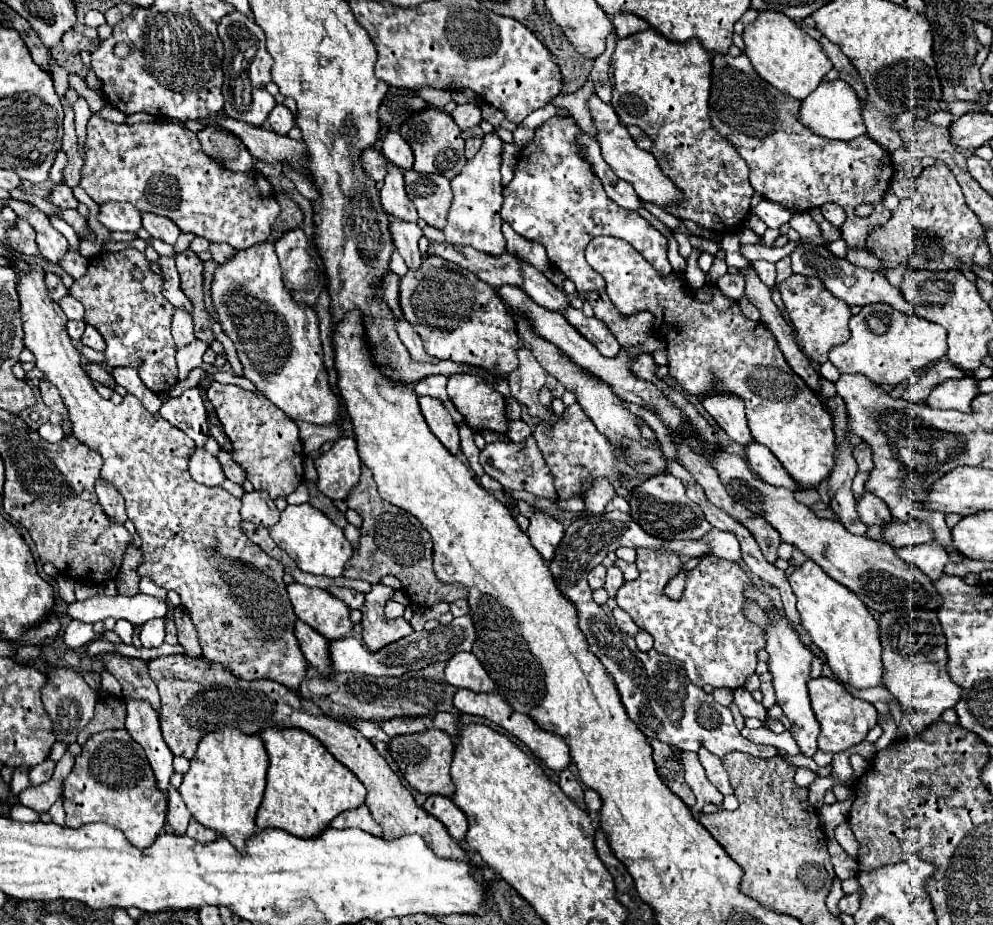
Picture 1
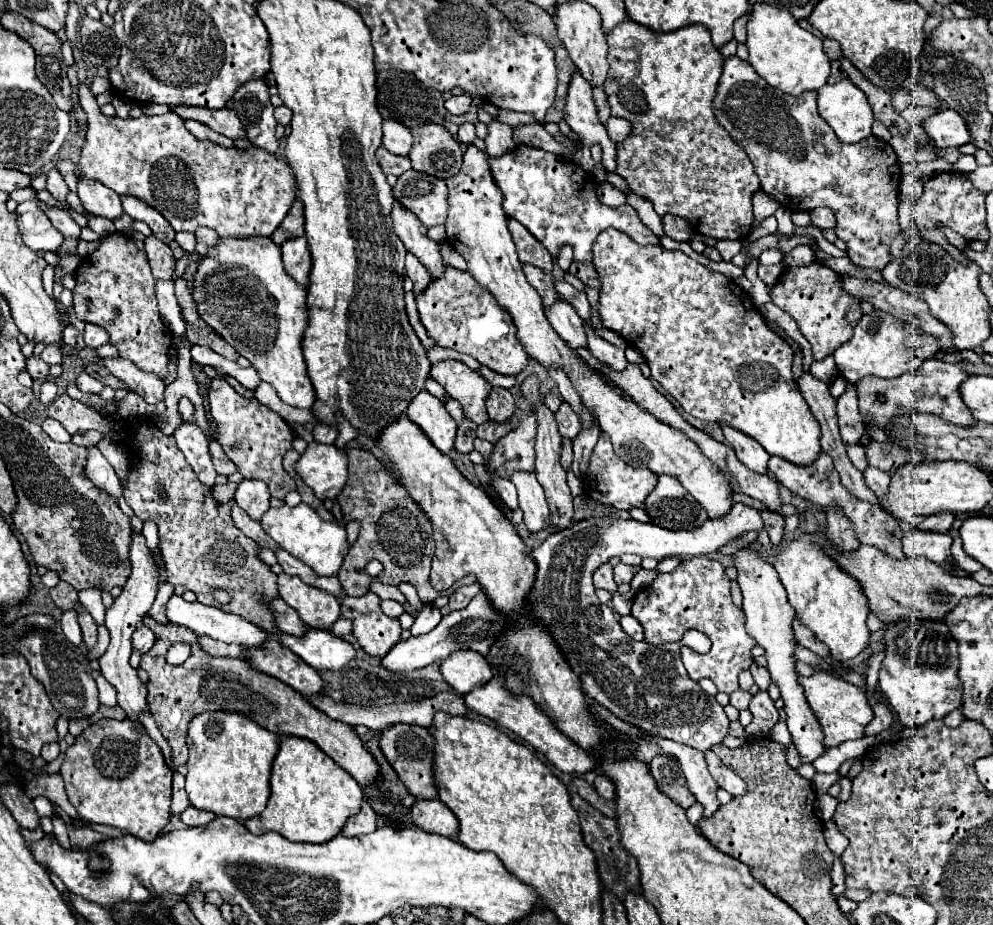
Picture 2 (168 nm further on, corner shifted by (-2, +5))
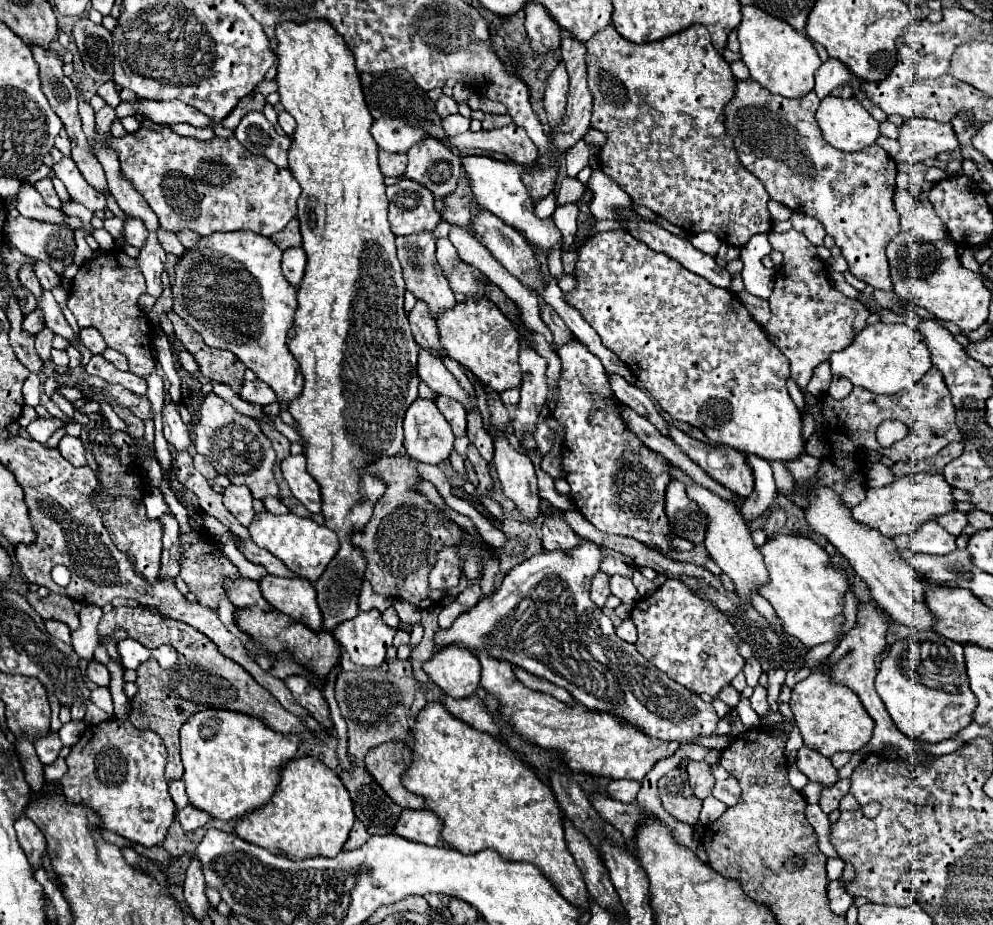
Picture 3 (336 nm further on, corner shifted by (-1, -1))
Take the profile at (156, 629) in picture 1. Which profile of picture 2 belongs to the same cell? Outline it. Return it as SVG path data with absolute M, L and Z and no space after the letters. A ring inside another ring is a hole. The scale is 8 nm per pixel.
M142 626L142 628L136 630L134 636L132 636L132 644L134 644L134 648L140 650L142 654L148 652L148 650L154 646L154 642L156 642L156 634L154 634L152 628L148 628L148 626Z

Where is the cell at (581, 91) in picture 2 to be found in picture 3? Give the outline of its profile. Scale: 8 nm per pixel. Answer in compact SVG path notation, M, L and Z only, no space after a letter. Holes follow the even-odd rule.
M561 60L557 68L549 74L543 94L543 108L547 112L549 124L557 122L557 118L561 118L561 110L565 110L565 90L569 90L567 86L569 86L569 76L565 72L565 62Z

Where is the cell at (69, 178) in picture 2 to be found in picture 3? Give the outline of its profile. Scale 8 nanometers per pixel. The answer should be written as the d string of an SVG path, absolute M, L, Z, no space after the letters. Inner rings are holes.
M62 128L63 131L59 133L58 136L55 138L55 144L54 147L56 147L60 152L62 152L63 155L71 157L71 143L70 139L64 131L65 129Z

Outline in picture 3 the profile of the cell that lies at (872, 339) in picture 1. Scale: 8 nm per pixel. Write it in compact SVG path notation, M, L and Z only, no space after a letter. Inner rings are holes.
M877 322L875 326L867 326L859 332L851 346L845 350L833 352L831 372L845 376L853 386L861 386L873 394L897 394L911 384L915 384L929 368L931 358L921 334L907 324L885 324Z

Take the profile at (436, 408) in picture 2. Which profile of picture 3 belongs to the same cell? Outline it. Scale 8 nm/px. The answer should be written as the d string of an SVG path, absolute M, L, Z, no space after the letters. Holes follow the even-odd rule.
M417 398L403 420L405 452L425 464L439 464L449 458L453 448L453 432L445 418L441 418L433 400Z

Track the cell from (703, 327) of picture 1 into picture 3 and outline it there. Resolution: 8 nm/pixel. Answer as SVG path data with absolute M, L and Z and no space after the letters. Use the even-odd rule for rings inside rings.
M623 230L599 232L599 234L585 238L579 244L577 262L575 262L575 280L577 280L575 290L563 294L563 300L571 308L581 312L585 322L589 322L593 326L593 330L601 336L601 342L609 350L613 350L621 362L625 362L631 368L631 372L637 376L641 386L657 400L661 410L665 410L671 418L699 428L709 438L711 444L725 444L725 446L731 446L739 452L765 458L767 462L771 462L771 460L787 462L787 460L795 460L799 454L803 454L803 438L801 438L803 420L801 420L801 414L787 392L787 386L785 386L787 378L789 378L789 360L767 340L767 334L763 332L763 328L753 320L753 316L745 310L745 306L741 306L741 302L735 294L731 294L729 290L709 286L709 282L705 282L705 278L685 270L679 262L673 262L671 258L665 258L663 254L657 254L657 252L649 250L647 246L641 246L641 242L629 238L629 234L625 234Z

